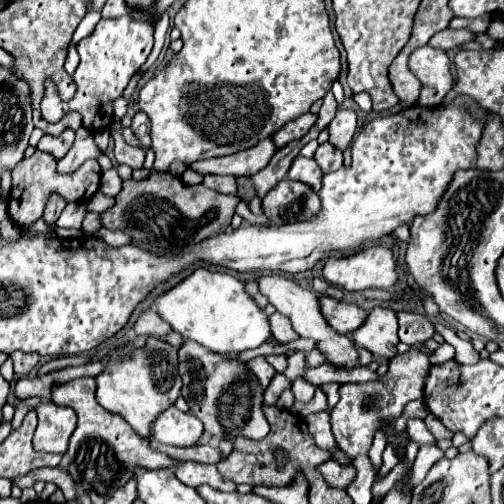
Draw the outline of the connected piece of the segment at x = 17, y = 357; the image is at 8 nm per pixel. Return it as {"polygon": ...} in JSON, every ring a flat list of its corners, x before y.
{"polygon":[[16,350,16,352,10,354,10,358,14,362,14,372,18,376,30,374,40,362,40,354,36,354,36,352,20,352,20,350]]}

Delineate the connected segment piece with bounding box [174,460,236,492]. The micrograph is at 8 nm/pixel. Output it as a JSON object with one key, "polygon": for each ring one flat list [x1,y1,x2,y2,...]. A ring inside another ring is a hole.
{"polygon":[[182,462,174,468,174,474,178,476,178,480,182,480,186,486,200,486,200,484,208,484,216,490,226,490,226,492,234,492,236,484,230,480,224,480,218,470,216,464,200,464,200,462]]}

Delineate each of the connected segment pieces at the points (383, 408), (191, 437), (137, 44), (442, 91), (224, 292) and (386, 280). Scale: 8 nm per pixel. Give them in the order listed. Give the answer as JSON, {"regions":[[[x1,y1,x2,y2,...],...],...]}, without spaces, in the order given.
{"regions":[[[414,344,410,346,408,352,396,354,390,360,390,368,382,376,384,384,348,382,340,386,340,402,332,408,330,418,332,418,332,434,348,458,356,458,358,454,368,452,372,446,372,438,380,430,382,422,398,418,410,400,422,398,424,372,428,366,430,366,428,356,422,352,418,344]],[[174,406,166,408,152,422,152,444,170,444,170,446,194,446,202,434,202,422,188,414,180,412]],[[102,18,94,32,78,42,80,52,80,64,74,72,74,82,78,86,76,96,70,102,62,102,54,90,52,82,46,82,46,96,42,100,42,116,48,122,60,120,66,112,76,110,84,118,84,128,90,132,96,132,100,128,106,128,112,122,112,106,110,100,122,96,126,84,130,78,142,68,148,54,154,46,154,26,128,20,128,18]],[[420,46,410,54,408,68,422,82,422,94,418,98,418,104,428,108,434,108,432,104,438,106,452,88,450,60,446,52,432,46]],[[196,268,180,284,160,294,154,300,154,310,172,326,174,332,218,354,258,348,270,336,268,316,246,294,244,284,226,272]],[[382,246,362,248,344,258,328,258,322,274,330,284,344,290,392,288,398,280,392,250]]]}

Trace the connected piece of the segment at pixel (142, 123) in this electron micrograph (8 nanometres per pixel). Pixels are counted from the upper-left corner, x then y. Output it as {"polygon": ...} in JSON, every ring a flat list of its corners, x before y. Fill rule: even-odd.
{"polygon":[[136,112,134,114,132,132,136,134,136,138,140,140,144,150,148,150,152,146,152,142,150,142,150,122,148,122,148,116,144,112]]}

